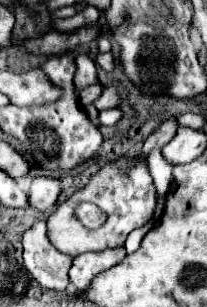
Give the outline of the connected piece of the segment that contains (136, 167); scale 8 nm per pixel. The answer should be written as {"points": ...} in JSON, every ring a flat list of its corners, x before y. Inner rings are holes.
{"points":[[118,156,114,160,108,160,92,176,88,186,74,192,66,202,62,202,58,206,56,212,52,212,48,216,48,220,46,220,48,236,50,236,50,242,54,244,54,248,58,248,62,254,68,254,72,258,76,258,84,252,122,248,126,236,132,230,144,226,150,220,150,216,154,214,154,208,156,208,156,188,154,188,150,170,148,170,148,162,142,158,138,160,138,156],[78,202,96,204,106,214,106,222,98,230,88,230,86,226,82,226,74,216,74,208]]}

